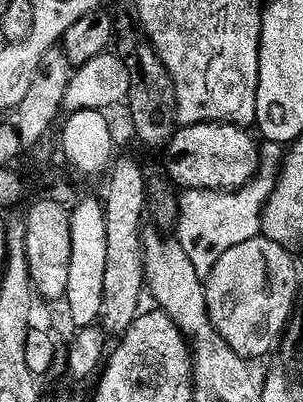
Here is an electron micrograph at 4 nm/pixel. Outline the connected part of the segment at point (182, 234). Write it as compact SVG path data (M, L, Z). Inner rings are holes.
M264 157L258 168L257 176L239 189L184 189L179 194L177 237L181 248L185 248L185 256L189 256L189 261L193 263L193 268L197 268L197 276L199 278L206 279L207 275L213 272L217 260L221 260L221 256L225 256L225 252L229 252L229 248L237 248L237 244L245 244L245 240L253 240L260 237L263 228L263 209L275 187L275 179L280 166L281 162L278 157L276 159Z

